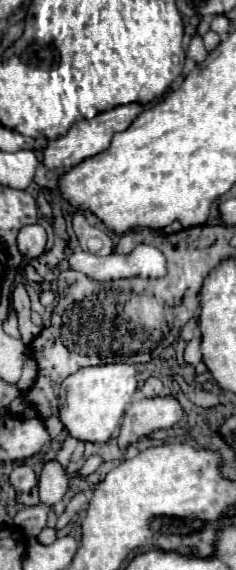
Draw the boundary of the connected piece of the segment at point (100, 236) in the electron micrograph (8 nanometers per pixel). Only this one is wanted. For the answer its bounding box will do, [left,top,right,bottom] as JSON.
[73,215,113,255]

